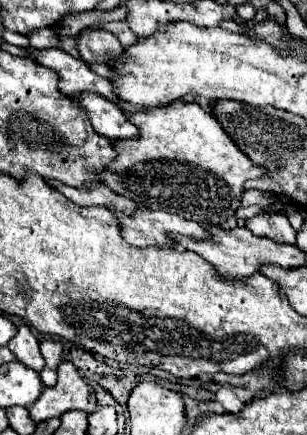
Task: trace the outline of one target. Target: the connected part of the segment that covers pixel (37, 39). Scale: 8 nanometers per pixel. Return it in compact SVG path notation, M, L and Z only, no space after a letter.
M44 28L34 34L30 34L30 46L36 50L48 50L48 48L58 48L60 36L54 32L54 28Z

